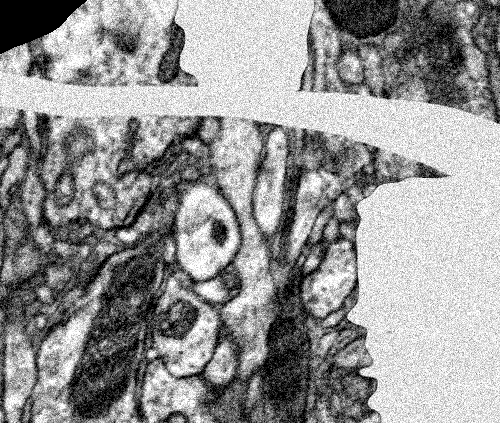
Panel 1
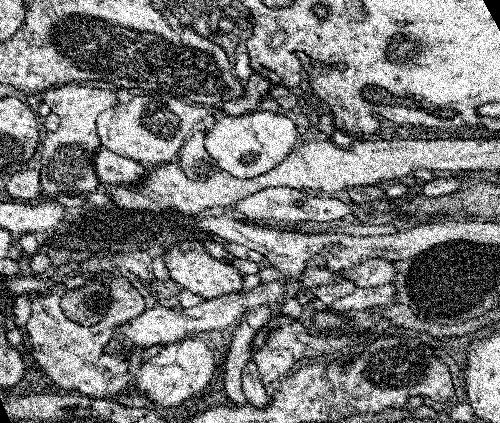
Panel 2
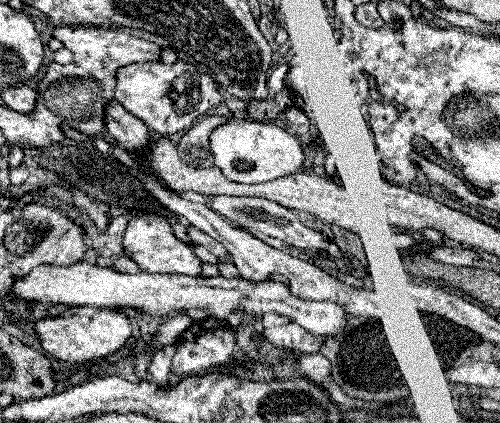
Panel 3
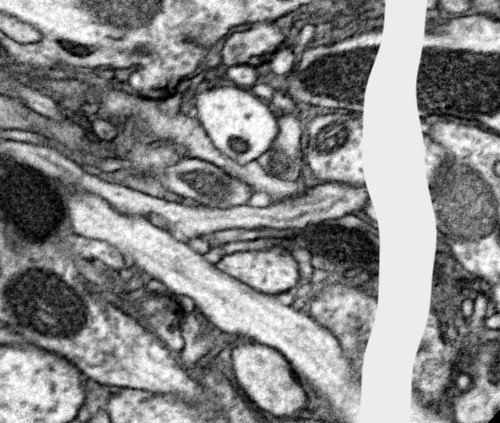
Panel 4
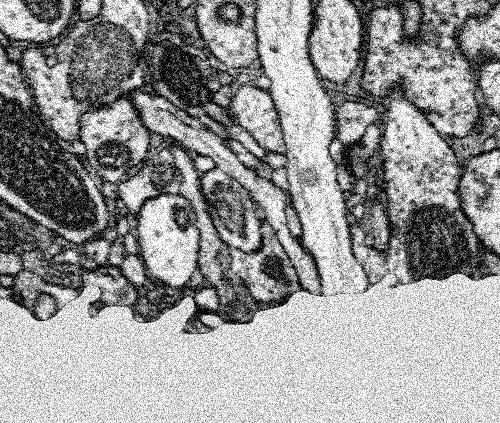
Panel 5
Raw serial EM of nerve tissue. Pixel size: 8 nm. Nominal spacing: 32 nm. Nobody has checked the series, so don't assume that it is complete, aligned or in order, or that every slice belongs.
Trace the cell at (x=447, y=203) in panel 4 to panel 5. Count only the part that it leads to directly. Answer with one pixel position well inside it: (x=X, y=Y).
(x=94, y=67)

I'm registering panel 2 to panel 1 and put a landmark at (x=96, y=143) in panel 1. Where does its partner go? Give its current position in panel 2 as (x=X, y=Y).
(x=323, y=28)

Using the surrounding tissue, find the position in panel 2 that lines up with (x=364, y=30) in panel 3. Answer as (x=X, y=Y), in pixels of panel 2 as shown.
(x=275, y=12)

